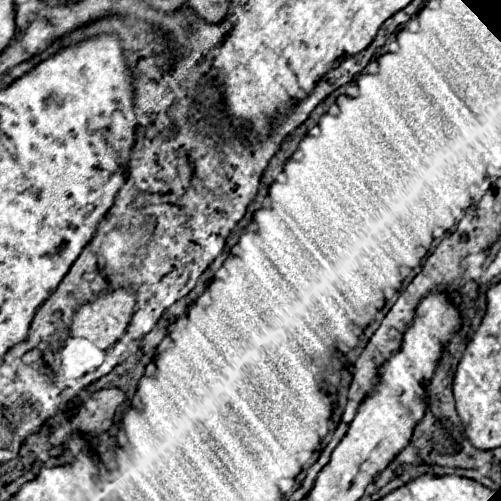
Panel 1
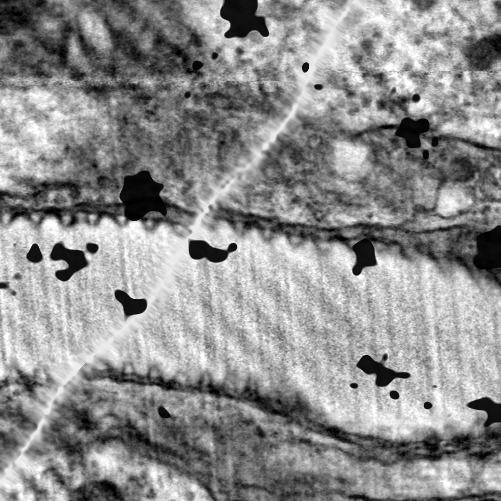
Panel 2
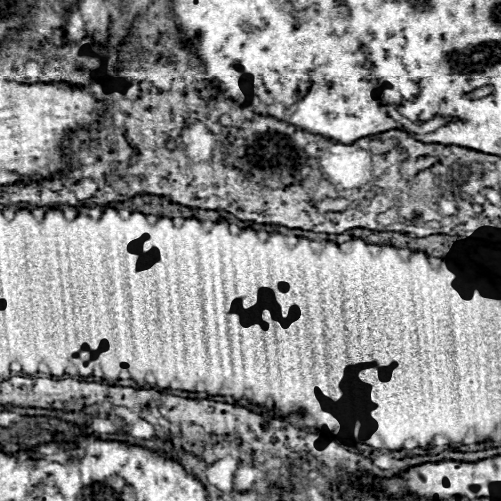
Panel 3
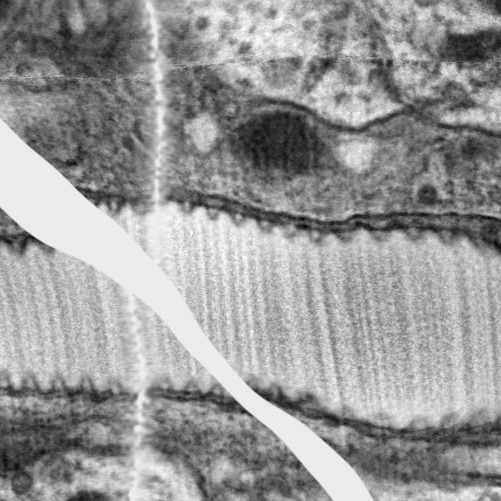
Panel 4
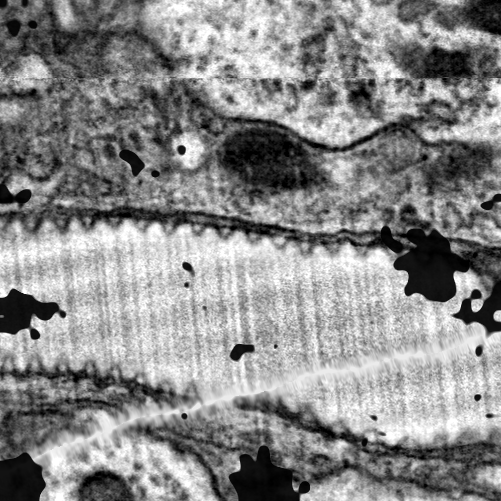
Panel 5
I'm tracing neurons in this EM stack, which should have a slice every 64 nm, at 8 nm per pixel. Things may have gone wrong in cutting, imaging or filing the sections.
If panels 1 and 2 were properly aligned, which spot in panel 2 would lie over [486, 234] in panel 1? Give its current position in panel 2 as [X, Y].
[70, 404]

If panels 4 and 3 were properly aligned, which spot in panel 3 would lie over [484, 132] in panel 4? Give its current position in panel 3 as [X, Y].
[473, 149]

